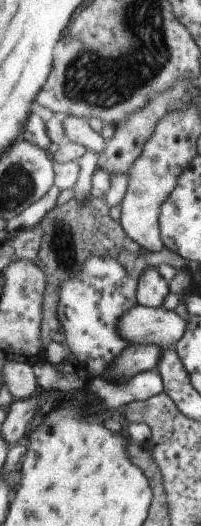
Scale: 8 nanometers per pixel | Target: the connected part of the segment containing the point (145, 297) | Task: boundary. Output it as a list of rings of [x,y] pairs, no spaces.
[[[139,249],[141,273],[137,278],[135,286],[136,304],[147,307],[160,307],[162,299],[169,292],[167,283],[156,271],[155,266],[144,264],[141,255],[145,251],[145,249]]]

